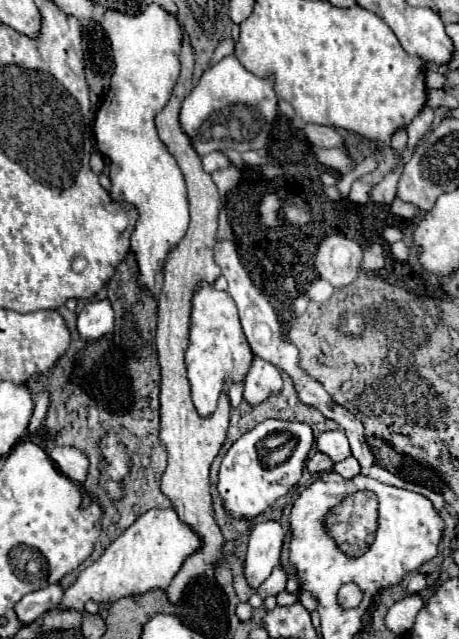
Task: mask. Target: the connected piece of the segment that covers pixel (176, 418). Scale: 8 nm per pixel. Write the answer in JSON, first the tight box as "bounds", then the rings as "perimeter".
{"bounds":[155,33,231,603],"perimeter":[[[183,33],[183,41],[181,41],[181,75],[177,79],[177,85],[173,89],[173,95],[169,99],[169,103],[161,109],[161,113],[155,115],[155,127],[159,131],[159,137],[161,141],[169,147],[171,155],[177,159],[183,175],[185,175],[185,183],[187,183],[187,191],[189,191],[189,213],[191,213],[191,223],[189,223],[189,229],[185,233],[185,237],[169,251],[167,259],[165,259],[165,283],[163,283],[163,289],[161,289],[161,295],[159,295],[159,317],[157,317],[157,337],[155,337],[155,343],[157,343],[157,353],[159,353],[159,365],[161,365],[161,443],[167,447],[169,451],[169,465],[163,473],[163,479],[161,479],[161,491],[173,501],[173,507],[177,511],[177,515],[181,517],[181,521],[185,521],[187,525],[191,525],[197,535],[203,539],[203,547],[193,553],[181,567],[181,571],[175,575],[173,583],[169,585],[167,589],[167,595],[169,595],[169,601],[171,603],[177,603],[183,595],[183,589],[189,581],[193,581],[195,577],[203,575],[207,571],[207,567],[213,567],[219,559],[221,559],[221,547],[223,547],[223,535],[221,535],[221,529],[213,517],[213,499],[211,499],[211,483],[209,483],[209,467],[213,463],[213,459],[217,457],[223,441],[225,441],[225,433],[227,433],[227,425],[229,425],[229,411],[231,411],[231,405],[229,405],[229,397],[227,393],[221,395],[219,403],[217,403],[217,409],[213,415],[209,417],[201,417],[197,415],[197,409],[193,407],[193,401],[191,401],[191,387],[189,387],[189,379],[187,379],[187,369],[185,369],[185,347],[189,347],[189,319],[191,319],[191,307],[193,307],[193,295],[195,295],[195,289],[197,285],[203,281],[203,283],[209,283],[213,287],[213,283],[217,281],[217,277],[221,275],[221,269],[215,265],[213,261],[213,247],[215,247],[215,235],[217,235],[217,223],[219,210],[221,209],[221,198],[218,193],[211,175],[207,171],[203,171],[201,167],[201,157],[197,155],[197,151],[193,151],[193,145],[189,143],[189,135],[185,135],[185,131],[181,131],[181,123],[179,123],[179,109],[181,109],[181,103],[183,99],[191,93],[193,89],[193,65],[195,65],[195,59],[193,59],[193,47],[189,43],[189,35]]]}

